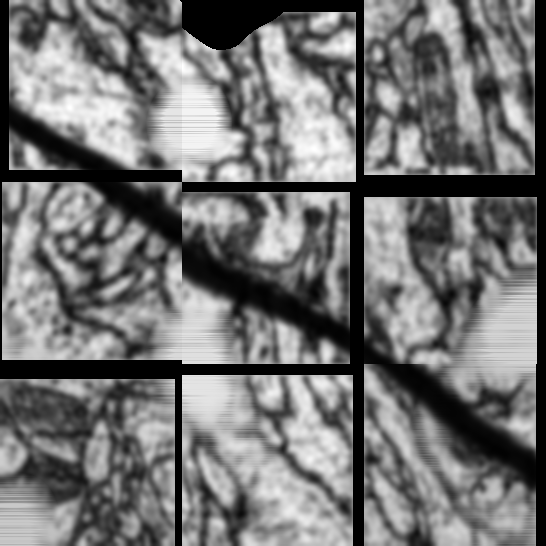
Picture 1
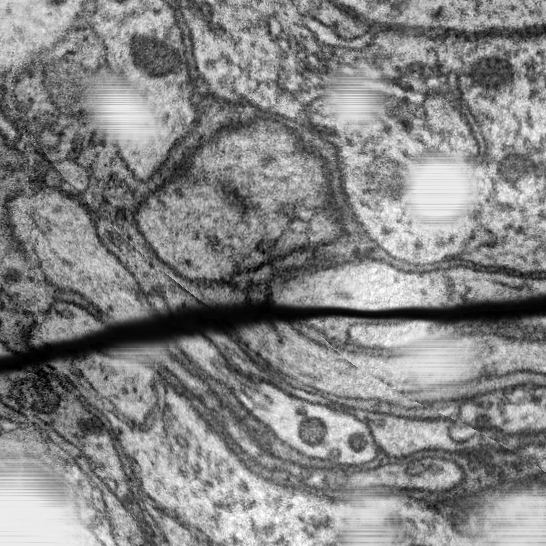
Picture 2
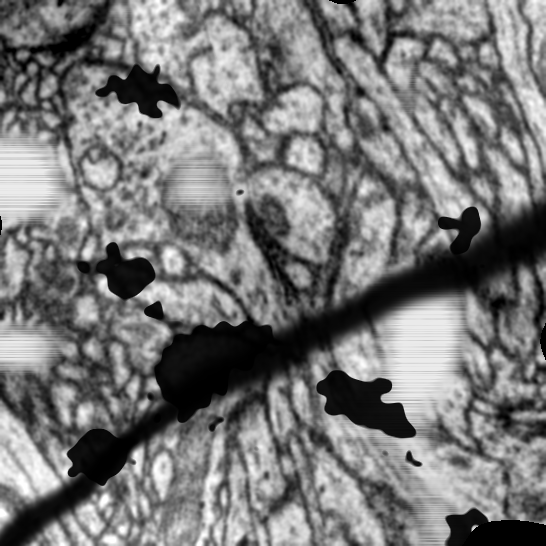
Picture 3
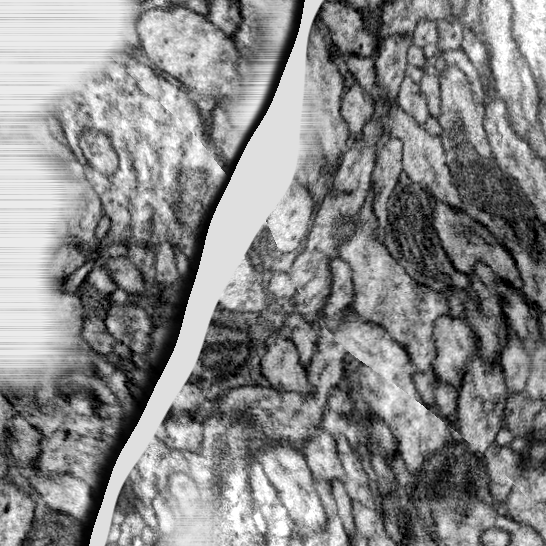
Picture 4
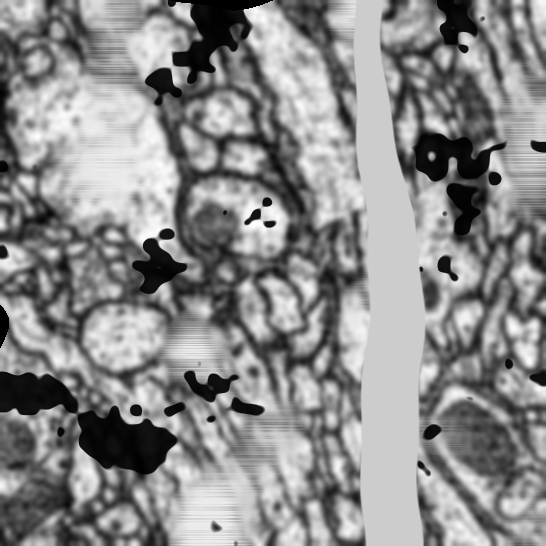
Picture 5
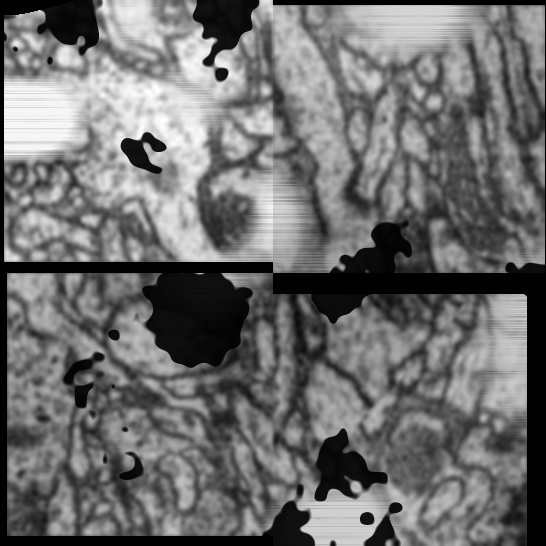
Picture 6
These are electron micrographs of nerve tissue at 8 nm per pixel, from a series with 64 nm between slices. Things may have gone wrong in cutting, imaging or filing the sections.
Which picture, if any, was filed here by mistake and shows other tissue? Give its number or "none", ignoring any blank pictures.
2

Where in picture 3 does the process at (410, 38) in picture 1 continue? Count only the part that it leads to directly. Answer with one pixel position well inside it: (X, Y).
(440, 50)

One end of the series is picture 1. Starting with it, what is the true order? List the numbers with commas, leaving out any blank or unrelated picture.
1, 5, 6, 4, 3

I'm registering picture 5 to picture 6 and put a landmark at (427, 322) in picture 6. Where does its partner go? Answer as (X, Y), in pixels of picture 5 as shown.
(484, 276)

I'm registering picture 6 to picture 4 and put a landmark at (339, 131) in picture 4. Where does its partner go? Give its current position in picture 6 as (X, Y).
(338, 159)

